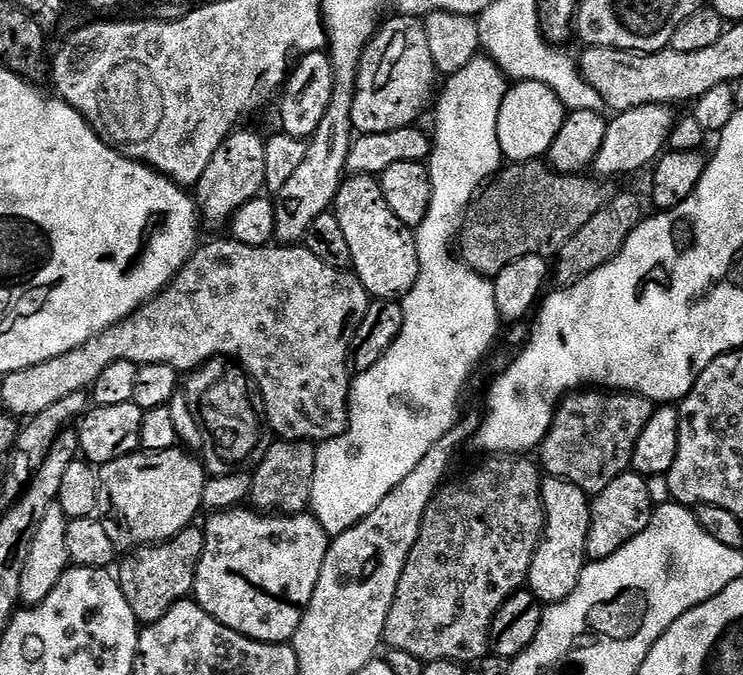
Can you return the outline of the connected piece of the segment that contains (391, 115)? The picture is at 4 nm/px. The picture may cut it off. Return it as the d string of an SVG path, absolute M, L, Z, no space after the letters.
M393 16L393 20L385 19L379 25L376 35L362 53L360 72L356 75L352 126L357 133L366 136L413 127L423 114L428 99L429 104L433 99L438 84L438 73L434 58L430 58L430 42L426 42L423 23L415 16Z

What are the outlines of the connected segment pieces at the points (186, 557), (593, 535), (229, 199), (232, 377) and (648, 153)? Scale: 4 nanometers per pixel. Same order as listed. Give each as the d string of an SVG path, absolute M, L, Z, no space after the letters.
M189 526L182 529L169 540L158 544L145 544L125 555L119 561L118 579L120 589L130 602L137 621L141 625L153 624L166 614L180 600L191 597L196 587L196 571L204 549L204 533L199 527Z
M629 470L614 478L614 482L610 482L610 486L606 486L606 490L602 490L591 501L592 521L588 531L586 553L589 561L610 558L610 554L622 550L626 542L630 542L638 534L642 534L642 530L646 530L654 511L647 484L645 477Z
M233 130L218 146L214 158L210 158L210 166L206 166L206 174L194 186L194 199L198 216L205 225L220 228L229 223L246 202L257 199L265 191L266 178L266 140L256 132L240 132Z
M217 358L200 365L183 385L182 393L188 399L190 413L196 419L202 436L202 463L212 476L245 471L249 467L247 464L251 465L261 451L262 420L257 405L255 408L248 397L248 388L250 380L244 369L228 358Z
M647 104L613 115L608 120L602 150L598 150L598 158L594 165L595 175L600 178L628 176L639 168L647 169L653 162L659 160L665 151L672 127L676 125L677 117L672 116L672 112L673 109L666 104Z

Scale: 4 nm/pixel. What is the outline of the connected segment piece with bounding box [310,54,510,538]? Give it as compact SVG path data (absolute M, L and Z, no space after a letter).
M477 54L469 64L462 66L462 70L458 70L458 74L447 77L447 79L443 81L443 84L439 89L438 99L435 101L435 104L437 103L436 136L434 132L432 155L426 164L428 173L430 174L430 182L432 183L430 210L426 212L426 218L424 218L419 226L414 229L416 249L418 250L418 262L420 263L420 273L416 279L416 284L402 297L404 325L398 334L398 338L390 346L390 350L387 354L385 354L377 364L370 366L370 370L359 373L359 375L351 381L350 391L348 393L347 430L344 431L341 436L335 436L332 440L323 441L323 443L316 448L310 512L322 526L322 530L326 530L329 537L332 538L341 536L343 532L350 530L358 522L362 522L362 518L369 516L378 506L378 502L382 502L382 498L386 498L386 494L390 494L390 490L394 490L394 486L398 486L398 482L402 482L402 478L406 478L406 474L413 472L418 466L418 462L422 462L422 458L426 458L426 453L430 450L430 446L434 446L434 442L441 440L441 438L456 425L456 421L459 420L462 415L460 399L464 396L464 387L467 386L468 379L471 378L472 371L476 368L476 363L491 350L492 343L496 340L496 327L501 327L502 324L498 310L494 306L494 286L492 285L492 280L487 276L480 276L473 268L468 267L463 259L457 258L454 255L454 245L457 243L460 235L464 217L468 209L471 208L474 203L474 197L481 191L482 185L485 182L491 181L493 177L501 171L502 165L505 163L505 158L502 154L502 146L498 142L498 114L502 110L502 102L506 98L510 84L495 62L484 54Z

